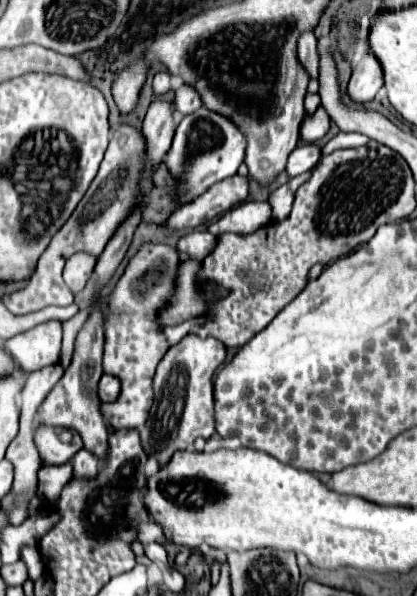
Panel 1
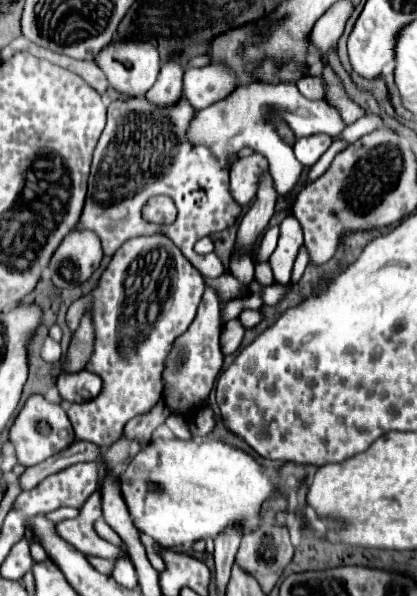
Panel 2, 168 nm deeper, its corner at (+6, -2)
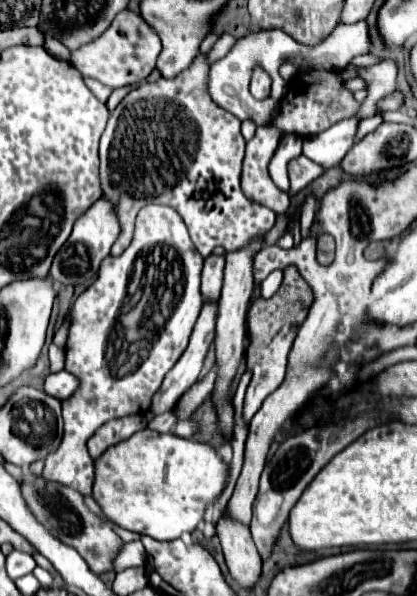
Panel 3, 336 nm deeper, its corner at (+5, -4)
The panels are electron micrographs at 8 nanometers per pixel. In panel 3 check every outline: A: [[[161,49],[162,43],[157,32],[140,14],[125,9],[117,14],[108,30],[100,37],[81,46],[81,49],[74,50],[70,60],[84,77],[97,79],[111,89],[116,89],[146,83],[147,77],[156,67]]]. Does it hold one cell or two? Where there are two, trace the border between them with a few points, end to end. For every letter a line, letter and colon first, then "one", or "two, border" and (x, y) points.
A: one

